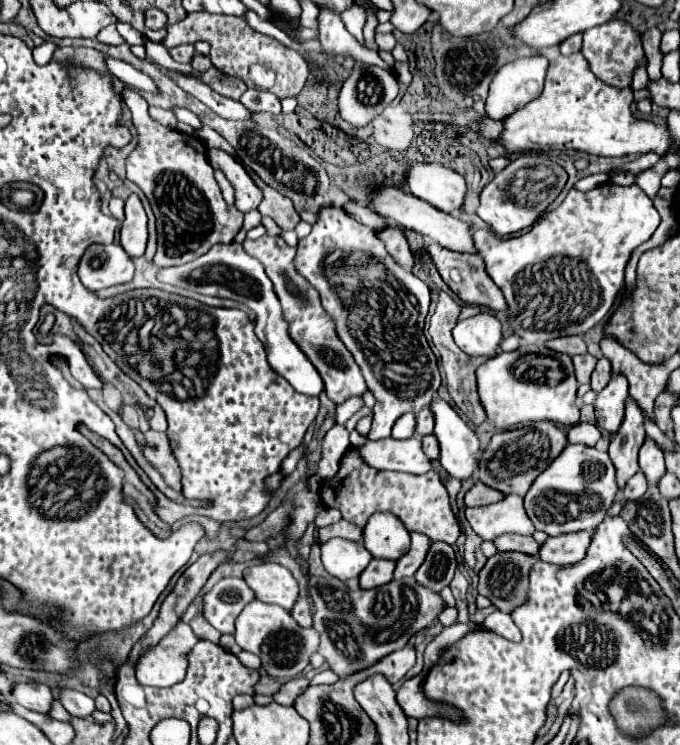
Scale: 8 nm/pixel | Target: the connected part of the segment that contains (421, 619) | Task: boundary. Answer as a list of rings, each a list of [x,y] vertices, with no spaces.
[[[308,573],[308,591],[314,601],[314,627],[320,633],[318,653],[326,657],[328,667],[338,679],[368,669],[382,657],[402,649],[412,635],[430,627],[444,609],[440,595],[416,585],[414,577],[394,579],[388,585],[368,591],[350,591],[340,579],[324,579]]]

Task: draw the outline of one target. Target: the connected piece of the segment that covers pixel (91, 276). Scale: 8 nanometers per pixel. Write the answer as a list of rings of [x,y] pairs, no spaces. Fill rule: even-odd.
[[[90,245],[78,267],[80,281],[92,293],[130,283],[134,279],[134,263],[120,245]]]

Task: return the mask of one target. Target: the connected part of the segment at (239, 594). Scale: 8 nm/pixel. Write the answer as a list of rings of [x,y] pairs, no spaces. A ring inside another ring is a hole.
[[[226,577],[204,597],[204,617],[220,633],[234,633],[234,621],[256,595],[240,577]]]

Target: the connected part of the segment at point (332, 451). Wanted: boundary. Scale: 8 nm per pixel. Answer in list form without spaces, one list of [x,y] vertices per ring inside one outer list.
[[[334,425],[323,439],[322,459],[318,475],[321,479],[332,479],[339,470],[340,457],[350,447],[348,431],[344,425]]]

